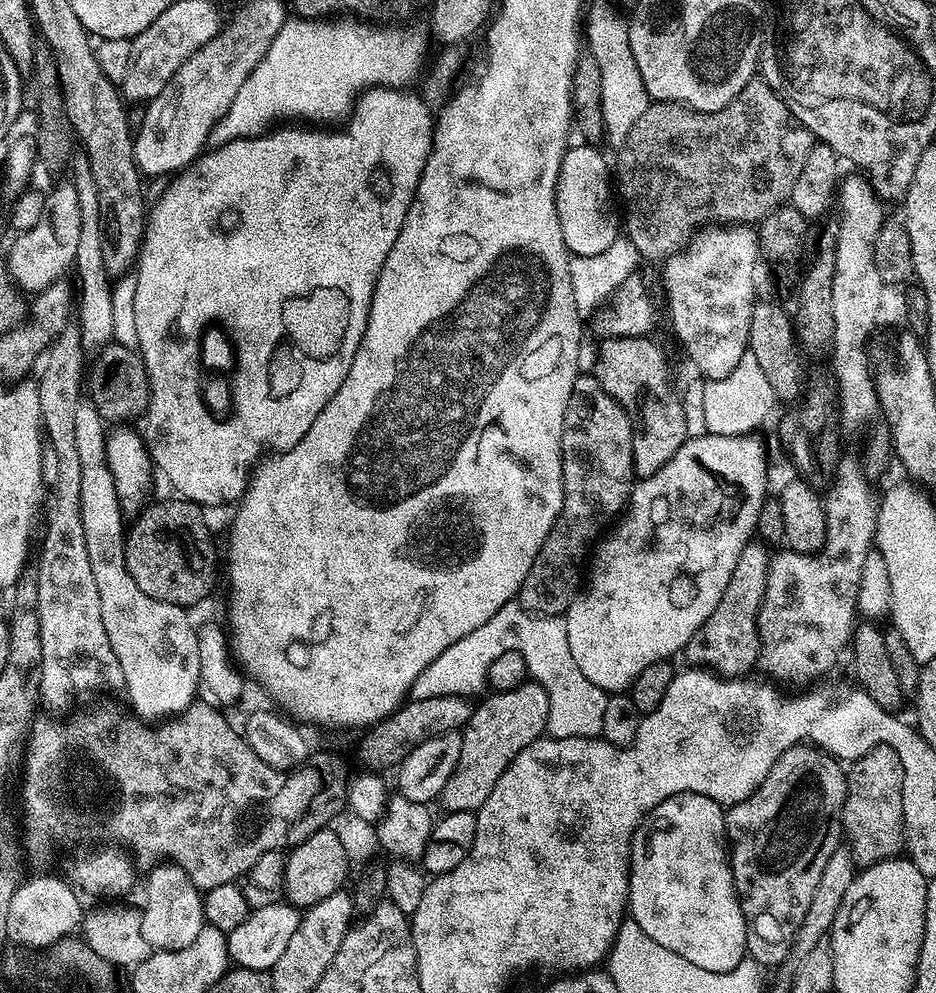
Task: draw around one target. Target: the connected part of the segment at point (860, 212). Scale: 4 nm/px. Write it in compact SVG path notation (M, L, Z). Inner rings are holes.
M850 172L841 179L836 195L836 204L840 206L840 220L838 228L834 230L836 264L832 282L832 321L830 328L838 329L840 324L852 324L856 316L868 316L877 328L883 328L888 324L903 327L906 318L906 292L905 285L887 284L878 273L878 266L874 263L873 242L877 237L878 230L885 223L886 216L882 208L883 201L877 195L863 173Z

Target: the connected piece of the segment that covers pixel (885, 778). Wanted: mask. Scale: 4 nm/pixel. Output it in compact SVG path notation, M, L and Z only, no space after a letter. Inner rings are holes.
M879 744L855 760L846 775L848 797L844 800L842 836L853 861L860 866L869 866L899 857L906 841L902 810L904 771L902 762L898 762L898 754L894 754L890 746Z

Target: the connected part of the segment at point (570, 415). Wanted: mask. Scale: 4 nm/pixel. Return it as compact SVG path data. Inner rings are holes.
M577 375L570 394L570 402L566 406L560 447L564 475L562 510L550 534L546 534L546 542L542 542L542 550L538 550L538 558L534 558L530 574L526 574L526 582L522 582L520 587L518 603L525 612L530 612L534 616L564 616L568 607L572 605L572 599L581 591L582 573L585 571L590 549L597 543L601 533L625 511L632 494L634 487L632 434L632 424L622 406L614 402L614 398L606 394L606 390L602 390L595 375Z

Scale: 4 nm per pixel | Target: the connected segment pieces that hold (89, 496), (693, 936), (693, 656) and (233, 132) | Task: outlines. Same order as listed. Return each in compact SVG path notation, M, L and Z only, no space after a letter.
M81 401L75 410L74 434L82 463L80 509L87 557L98 587L106 636L122 666L125 693L128 692L131 709L143 719L158 720L177 715L195 701L199 691L200 639L197 629L183 607L148 596L126 568L124 509L117 498L117 488L108 466L106 424L91 401Z
M680 792L676 796L666 798L659 804L650 814L650 824L651 820L652 829L649 830L648 836L643 836L643 834L637 835L632 842L632 858L628 866L628 907L631 919L636 920L638 926L642 926L642 930L646 930L646 934L650 934L650 938L654 938L654 942L658 942L658 946L666 946L666 950L678 954L678 958L686 958L686 962L690 962L702 970L710 972L729 972L734 970L738 966L738 962L746 959L746 953L749 951L748 927L742 914L740 897L736 894L736 883L732 877L730 852L726 847L725 809L718 802L714 802L702 794Z
M763 543L745 544L734 565L734 574L730 574L730 582L726 582L726 590L722 590L722 599L718 601L718 606L714 606L714 614L702 622L694 638L690 638L684 648L682 656L692 663L689 665L721 678L744 678L751 673L748 672L751 668L757 667L760 635L756 633L756 616L760 612L760 603L766 590L769 565L770 552Z
M352 18L295 19L286 20L265 57L242 83L229 110L210 130L209 145L253 140L273 131L281 122L313 120L316 126L332 126L326 124L343 121L361 95L376 88L372 82L376 80L376 72L372 72L376 26L368 22L355 24Z

